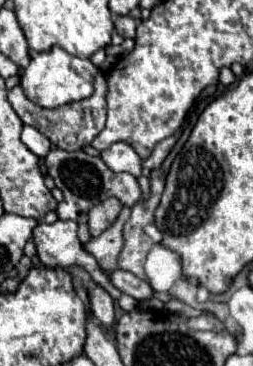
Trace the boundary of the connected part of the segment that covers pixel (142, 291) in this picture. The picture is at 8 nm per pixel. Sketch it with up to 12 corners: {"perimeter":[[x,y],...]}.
{"perimeter":[[113,270],[111,282],[135,300],[149,300],[155,294],[149,282],[131,272]]}

